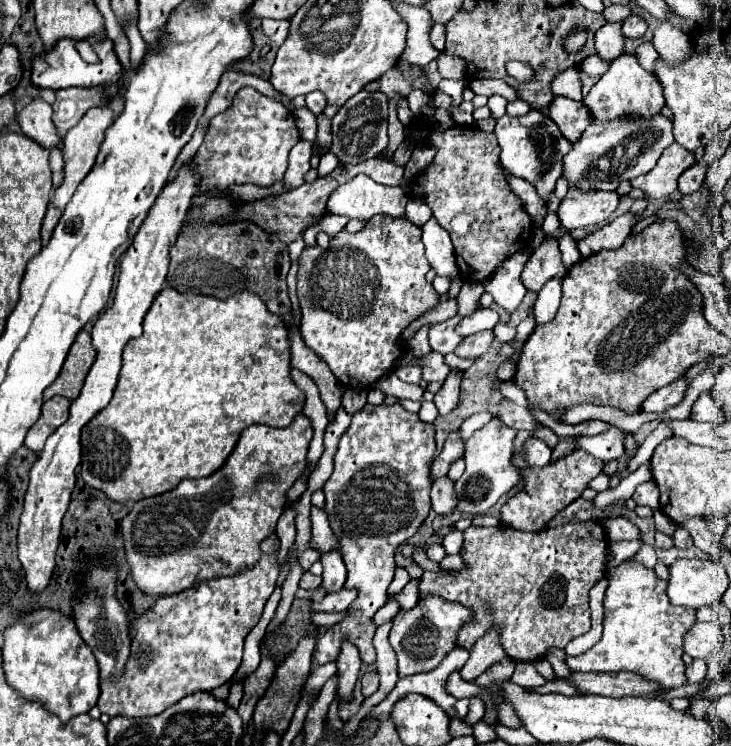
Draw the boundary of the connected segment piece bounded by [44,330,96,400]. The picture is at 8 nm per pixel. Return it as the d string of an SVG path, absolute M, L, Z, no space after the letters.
M82 330L76 336L76 340L66 356L60 376L56 378L56 382L50 388L46 388L44 400L50 400L56 394L64 396L68 400L74 400L80 394L80 388L84 386L86 374L88 374L90 366L94 364L94 358L96 358L96 350L90 344L90 334L86 330Z

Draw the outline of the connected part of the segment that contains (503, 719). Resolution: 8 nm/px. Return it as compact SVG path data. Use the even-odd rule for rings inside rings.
M502 702L498 707L497 717L501 724L510 728L519 728L520 721L508 702Z

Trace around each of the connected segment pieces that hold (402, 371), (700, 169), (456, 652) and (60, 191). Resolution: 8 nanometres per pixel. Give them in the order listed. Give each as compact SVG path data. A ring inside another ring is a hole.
M404 366L404 368L396 368L398 378L408 382L408 384L418 384L422 380L422 372L418 366Z
M694 164L690 166L688 170L684 170L678 178L678 190L682 194L694 194L696 190L700 190L704 178L706 178L706 172L708 172L708 166L700 166L700 164Z
M456 646L432 672L426 672L426 674L416 674L416 676L404 676L396 682L394 690L376 706L376 710L370 714L370 718L378 718L378 716L384 716L388 718L396 698L400 696L406 696L406 694L428 694L440 708L446 710L448 716L456 718L454 714L454 704L456 704L456 698L450 696L446 692L446 678L452 674L452 672L458 672L460 666L464 666L468 660L468 652L462 652L460 646Z
M102 106L102 108L90 108L84 118L68 130L68 134L64 136L64 148L62 148L62 158L64 158L64 178L62 178L62 184L54 190L54 196L52 196L52 204L60 210L64 210L66 202L72 198L74 190L78 188L78 184L84 180L84 176L90 172L90 168L94 166L94 160L96 160L96 154L100 150L100 144L104 142L104 132L106 128L112 124L112 110L108 106Z

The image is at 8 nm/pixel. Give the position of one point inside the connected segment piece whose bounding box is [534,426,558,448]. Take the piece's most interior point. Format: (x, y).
(544, 433)

